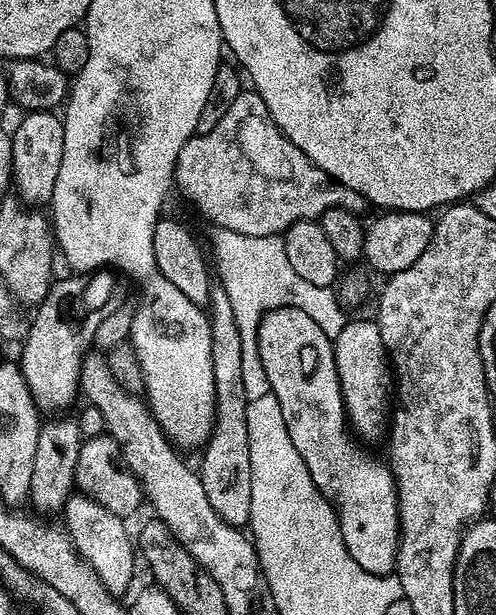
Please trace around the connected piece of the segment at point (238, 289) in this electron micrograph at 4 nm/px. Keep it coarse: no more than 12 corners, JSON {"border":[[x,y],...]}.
{"border":[[216,228],[210,256],[242,338],[248,399],[272,390],[260,320],[303,310],[280,236]]}

